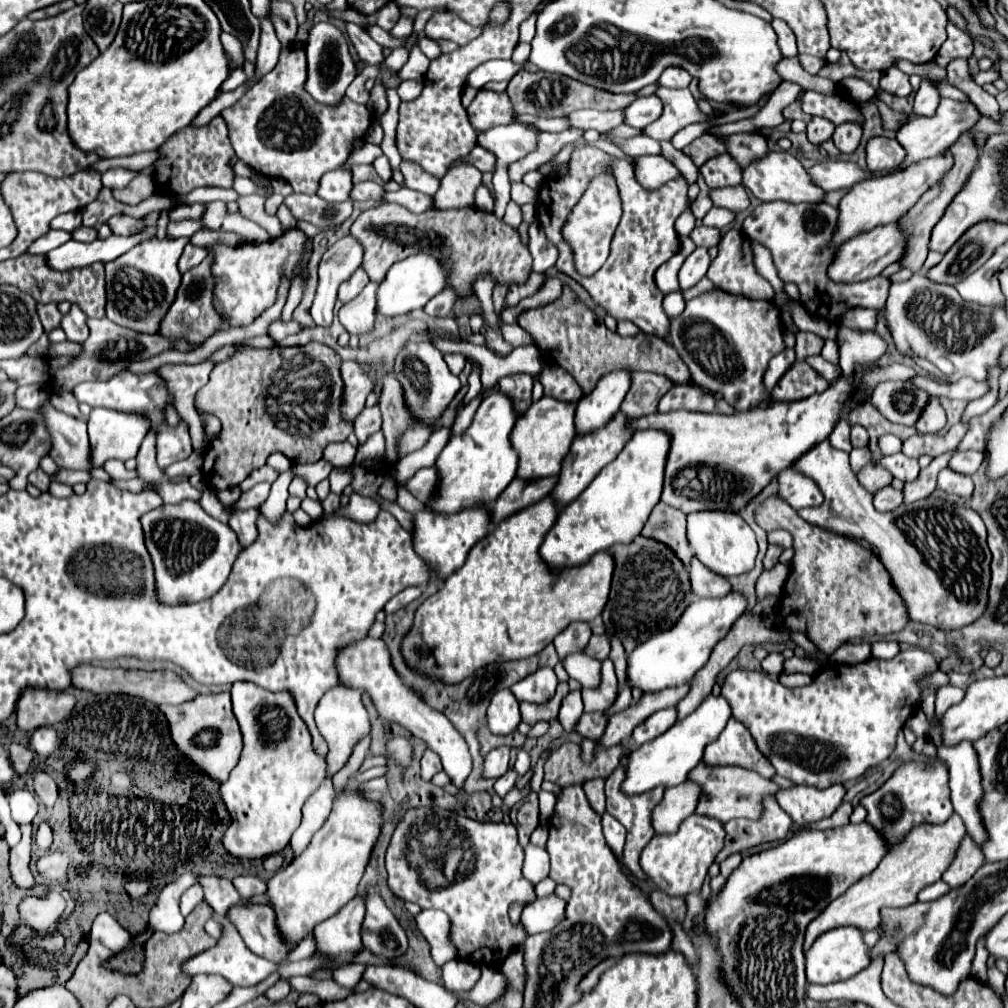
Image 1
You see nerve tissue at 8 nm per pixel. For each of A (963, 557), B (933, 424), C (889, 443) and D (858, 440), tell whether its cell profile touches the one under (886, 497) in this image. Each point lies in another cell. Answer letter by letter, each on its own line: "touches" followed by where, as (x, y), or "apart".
A: touches (880, 510)
B: apart
C: apart
D: apart

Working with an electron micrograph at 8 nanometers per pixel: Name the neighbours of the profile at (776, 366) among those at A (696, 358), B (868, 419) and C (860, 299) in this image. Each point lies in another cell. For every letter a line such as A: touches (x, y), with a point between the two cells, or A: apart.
A: touches (766, 370)
B: apart
C: apart

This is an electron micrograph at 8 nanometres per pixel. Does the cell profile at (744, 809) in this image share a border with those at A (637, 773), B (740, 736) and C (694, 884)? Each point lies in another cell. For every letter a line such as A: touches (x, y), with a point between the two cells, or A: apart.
A: touches (693, 768)
B: touches (737, 766)
C: touches (710, 817)

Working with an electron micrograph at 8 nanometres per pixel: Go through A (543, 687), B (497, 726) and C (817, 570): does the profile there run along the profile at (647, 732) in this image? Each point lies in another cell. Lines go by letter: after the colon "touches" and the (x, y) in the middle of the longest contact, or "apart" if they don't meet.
A: apart
B: apart
C: touches (676, 713)

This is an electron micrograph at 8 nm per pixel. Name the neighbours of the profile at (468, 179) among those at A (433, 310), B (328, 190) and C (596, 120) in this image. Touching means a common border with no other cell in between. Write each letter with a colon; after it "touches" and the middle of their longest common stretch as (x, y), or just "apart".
A: apart
B: apart
C: apart

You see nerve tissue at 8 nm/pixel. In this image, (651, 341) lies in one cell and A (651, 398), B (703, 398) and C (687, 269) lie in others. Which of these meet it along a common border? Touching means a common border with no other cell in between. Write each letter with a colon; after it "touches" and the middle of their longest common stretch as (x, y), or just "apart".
A: touches (656, 372)
B: touches (682, 383)
C: apart

